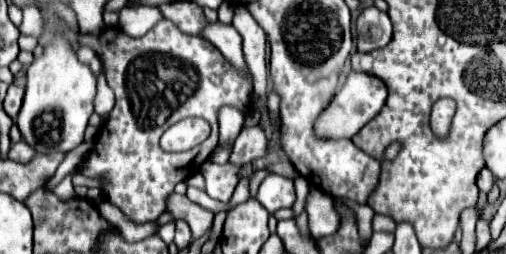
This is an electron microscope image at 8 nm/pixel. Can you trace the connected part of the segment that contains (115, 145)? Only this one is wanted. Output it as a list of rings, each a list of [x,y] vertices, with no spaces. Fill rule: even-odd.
[[[160,20],[142,38],[130,38],[122,32],[116,38],[118,42],[114,42],[114,28],[110,26],[96,36],[82,34],[78,38],[80,46],[88,46],[98,54],[108,86],[116,94],[116,106],[102,126],[94,150],[84,160],[84,168],[78,168],[78,172],[106,178],[106,200],[116,204],[134,222],[152,222],[164,212],[164,202],[174,192],[174,186],[196,174],[216,148],[218,110],[222,106],[234,106],[242,112],[252,108],[252,80],[244,82],[224,62],[216,46],[204,38],[180,32],[170,20]],[[186,116],[206,118],[212,126],[210,138],[188,152],[164,154],[160,148],[162,132]]]

